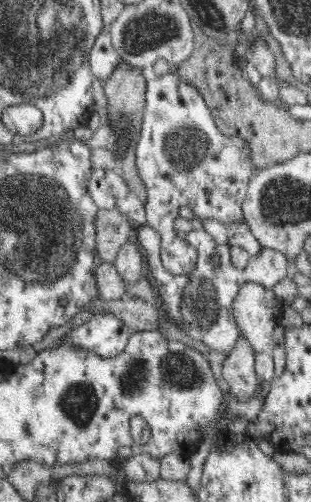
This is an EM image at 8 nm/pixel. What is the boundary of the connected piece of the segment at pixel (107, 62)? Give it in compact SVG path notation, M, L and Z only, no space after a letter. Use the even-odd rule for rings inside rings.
M104 25L104 29L99 36L96 36L94 45L90 48L88 61L94 76L103 82L112 70L119 64L119 56L111 44L111 34L109 25Z

